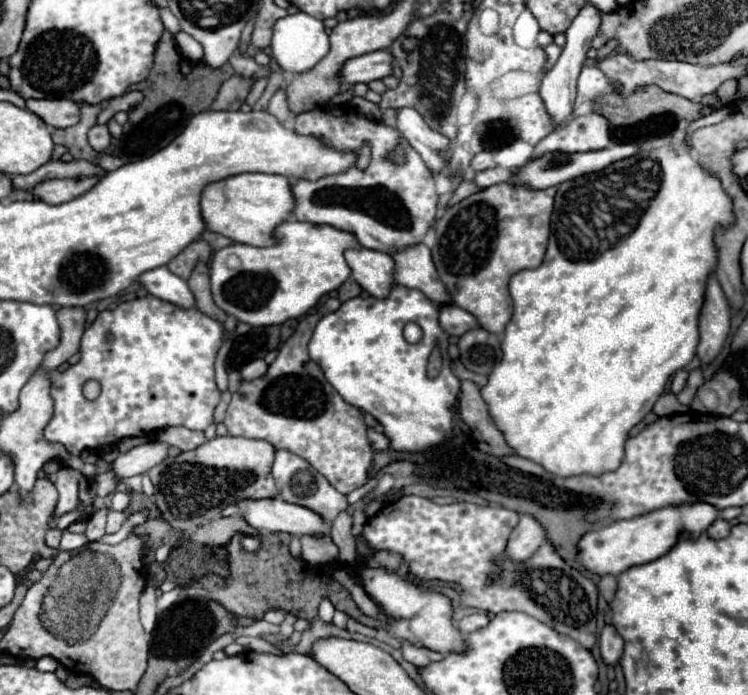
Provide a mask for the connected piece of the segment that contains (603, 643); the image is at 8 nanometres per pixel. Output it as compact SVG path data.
M607 625L601 631L599 637L599 647L601 647L601 657L607 665L617 665L623 657L623 641L619 633L613 629L613 625Z

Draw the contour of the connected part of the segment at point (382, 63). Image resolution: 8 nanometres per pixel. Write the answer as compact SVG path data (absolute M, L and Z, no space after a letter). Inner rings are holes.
M373 51L361 57L353 57L345 61L345 65L339 71L339 81L345 83L369 83L373 79L383 79L391 75L391 63L393 57L387 51Z

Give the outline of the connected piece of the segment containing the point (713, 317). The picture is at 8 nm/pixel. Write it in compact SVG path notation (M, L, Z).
M711 273L705 289L705 303L699 315L699 335L701 341L697 345L697 355L703 363L711 363L713 357L721 351L731 327L731 307L729 301Z

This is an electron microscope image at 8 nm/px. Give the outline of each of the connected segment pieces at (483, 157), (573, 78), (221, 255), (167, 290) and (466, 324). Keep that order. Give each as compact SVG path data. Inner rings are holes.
M481 151L479 155L475 155L473 157L473 161L471 161L471 169L477 173L477 171L485 171L485 169L491 169L491 167L495 167L495 163L493 163L493 159L491 159L491 153L489 151Z
M585 5L579 11L579 15L573 19L571 27L565 31L567 43L563 47L563 53L561 53L559 61L543 77L539 95L541 95L541 99L545 103L545 109L547 109L547 113L549 113L555 127L567 123L573 117L573 103L575 103L575 97L577 97L577 79L579 79L579 73L581 73L583 63L587 59L587 51L591 47L591 41L599 33L599 25L601 25L601 15L597 13L597 9L593 9L591 5Z
M293 219L277 225L273 237L277 237L277 243L269 247L227 245L213 253L209 265L215 305L251 327L281 325L287 319L305 315L321 295L337 289L349 277L351 269L343 259L343 251L359 247L349 233L337 233L329 225L309 225Z
M165 265L155 271L143 273L139 277L139 283L147 289L147 293L151 293L163 301L169 301L183 309L193 307L193 293L189 293L187 281L177 277L175 273L171 273Z
M441 305L439 307L439 323L447 335L455 335L455 337L459 337L461 333L465 333L469 329L479 327L477 319L471 313L467 313L461 307L455 307L455 305Z

